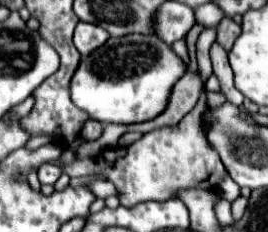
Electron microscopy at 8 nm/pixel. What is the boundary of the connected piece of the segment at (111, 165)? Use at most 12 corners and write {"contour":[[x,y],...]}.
{"contour":[[197,39],[203,91],[175,125],[63,173],[103,173],[123,207],[177,189],[219,187],[225,167],[205,137],[209,47]]}

